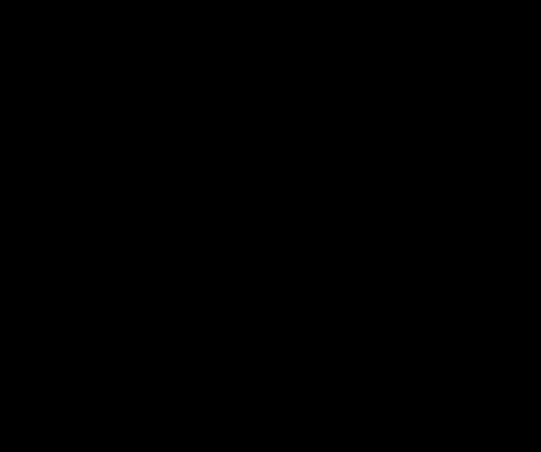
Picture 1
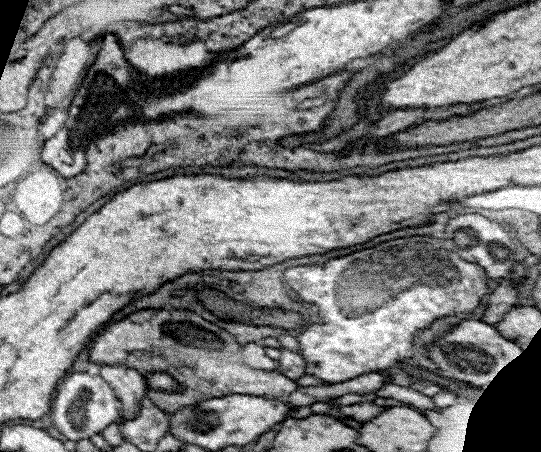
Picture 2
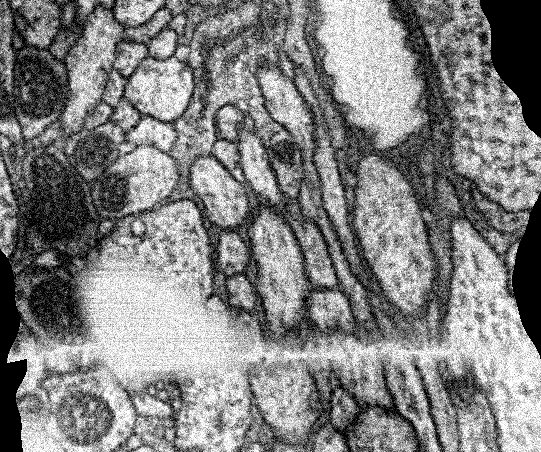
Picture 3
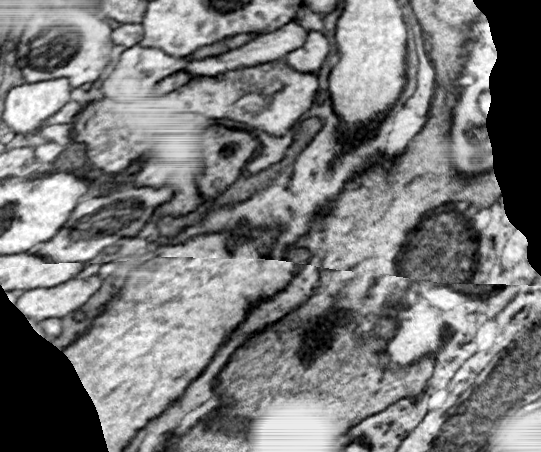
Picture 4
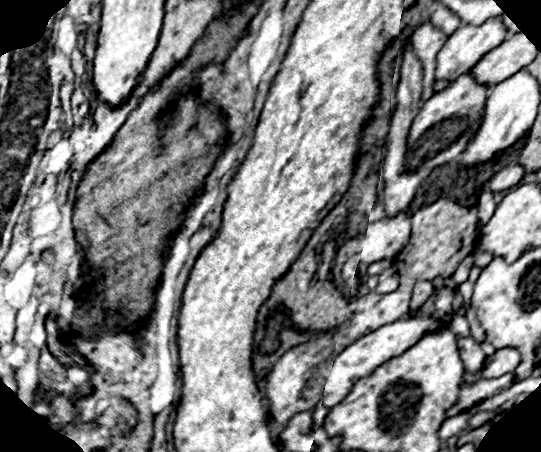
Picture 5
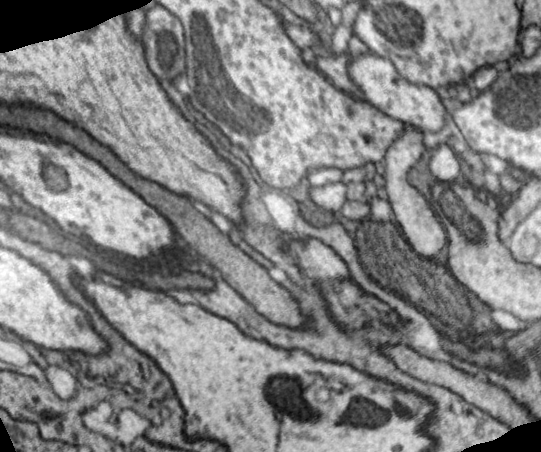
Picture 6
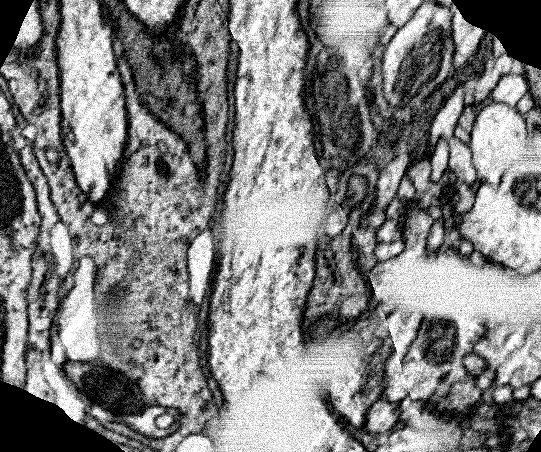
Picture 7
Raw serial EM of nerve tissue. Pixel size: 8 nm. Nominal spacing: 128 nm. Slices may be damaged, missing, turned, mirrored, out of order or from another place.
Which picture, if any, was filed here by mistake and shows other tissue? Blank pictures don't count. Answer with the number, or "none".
3

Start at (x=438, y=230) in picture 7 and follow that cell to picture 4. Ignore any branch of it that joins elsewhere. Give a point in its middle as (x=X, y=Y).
(x=174, y=80)

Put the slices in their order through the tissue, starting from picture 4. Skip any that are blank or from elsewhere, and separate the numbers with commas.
4, 5, 7, 2, 6

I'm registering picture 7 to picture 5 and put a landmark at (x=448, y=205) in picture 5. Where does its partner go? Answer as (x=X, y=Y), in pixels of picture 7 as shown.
(x=429, y=155)

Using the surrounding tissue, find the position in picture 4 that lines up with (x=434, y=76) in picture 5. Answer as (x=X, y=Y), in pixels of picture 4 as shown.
(x=88, y=287)

